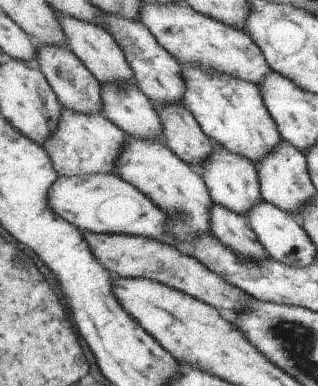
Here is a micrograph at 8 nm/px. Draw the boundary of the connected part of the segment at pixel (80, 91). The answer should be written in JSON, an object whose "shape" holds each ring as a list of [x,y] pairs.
{"shape":[[[41,46],[39,53],[37,53],[36,66],[40,68],[51,83],[51,87],[63,107],[86,114],[102,113],[102,83],[85,63],[75,55],[75,52],[67,51],[65,47]]]}

